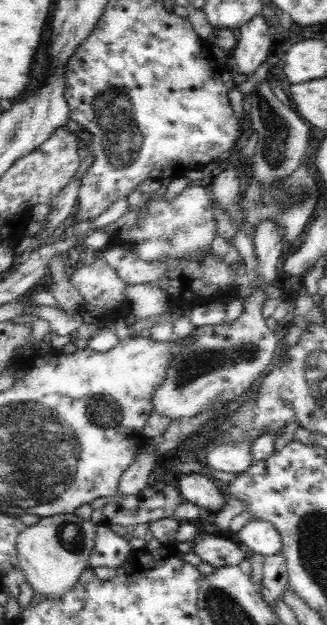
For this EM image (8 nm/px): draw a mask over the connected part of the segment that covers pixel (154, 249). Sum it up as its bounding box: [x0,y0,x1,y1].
[105,186,218,262]

